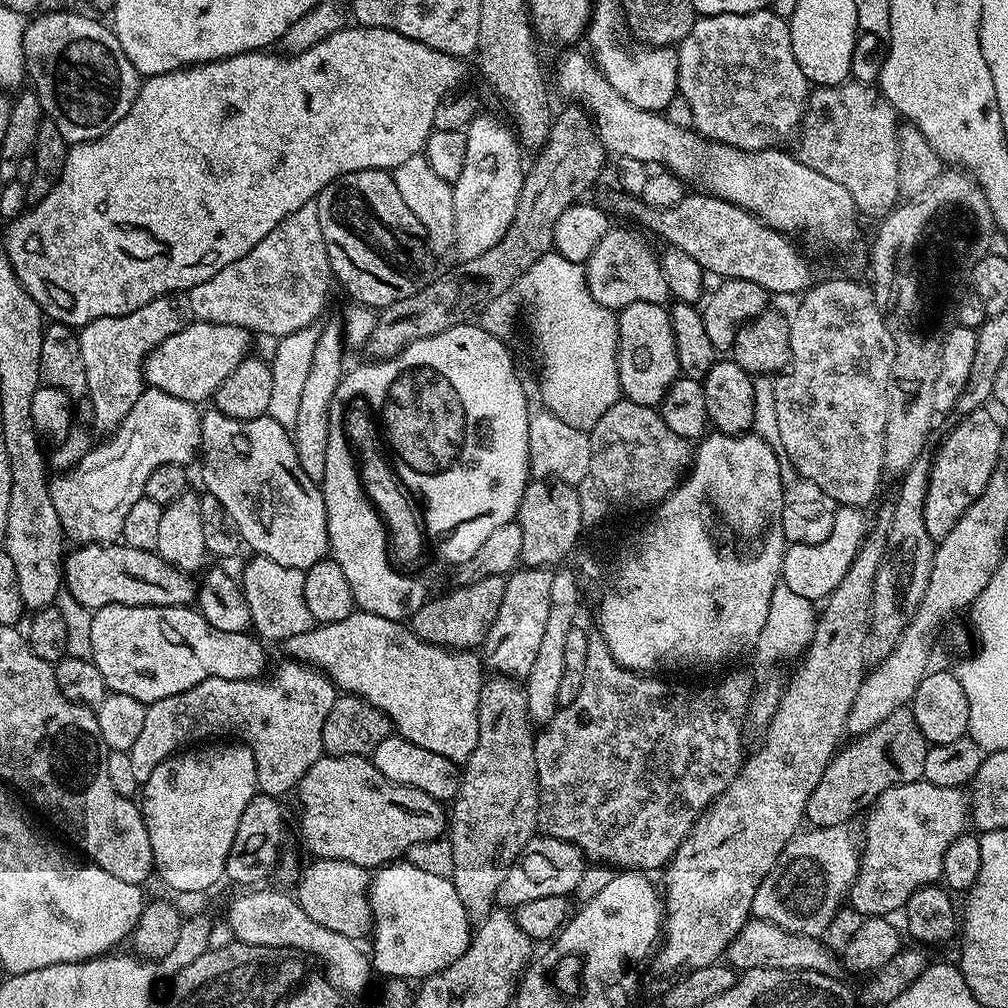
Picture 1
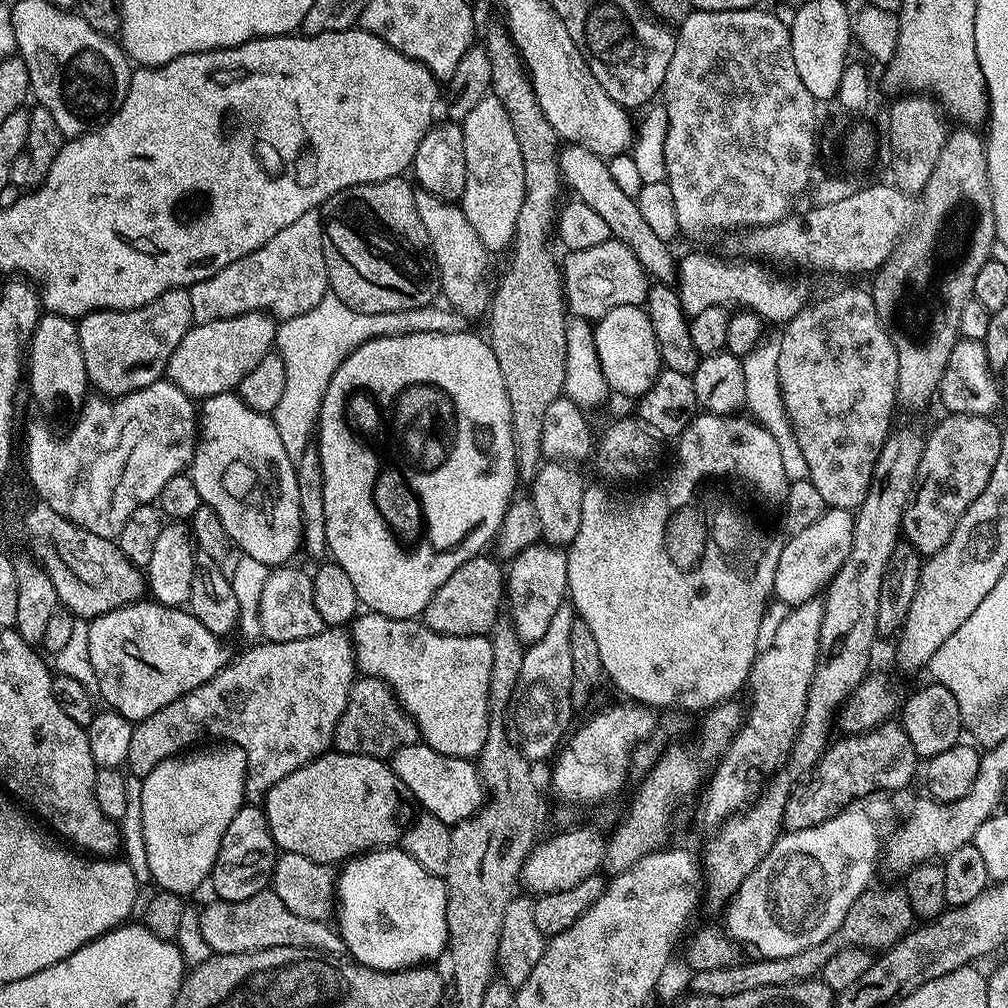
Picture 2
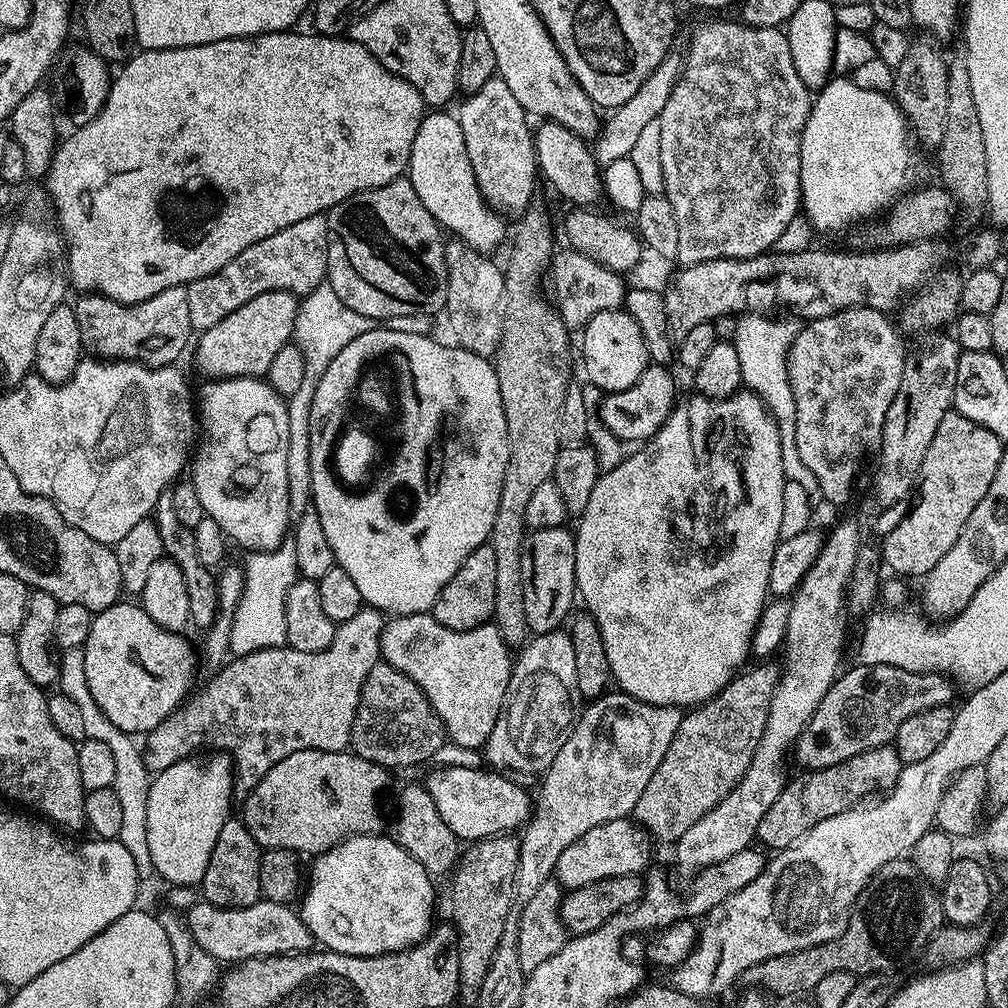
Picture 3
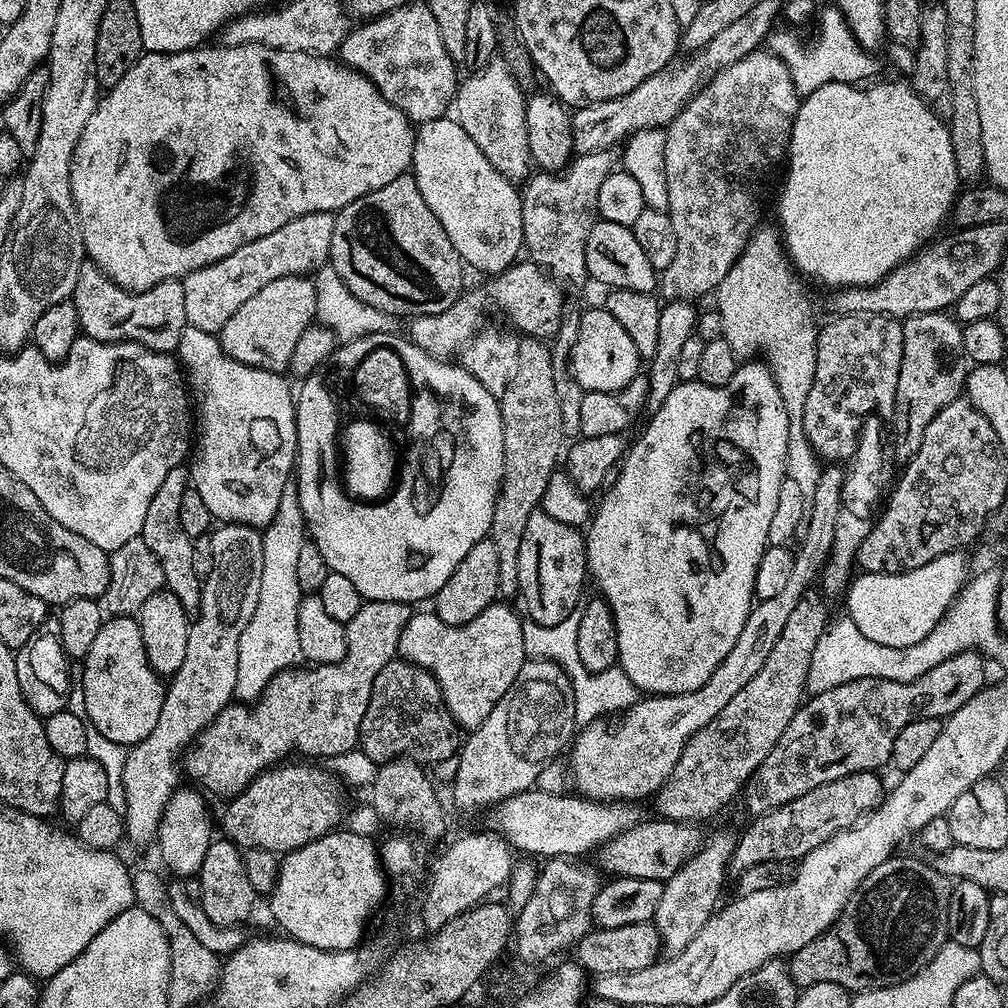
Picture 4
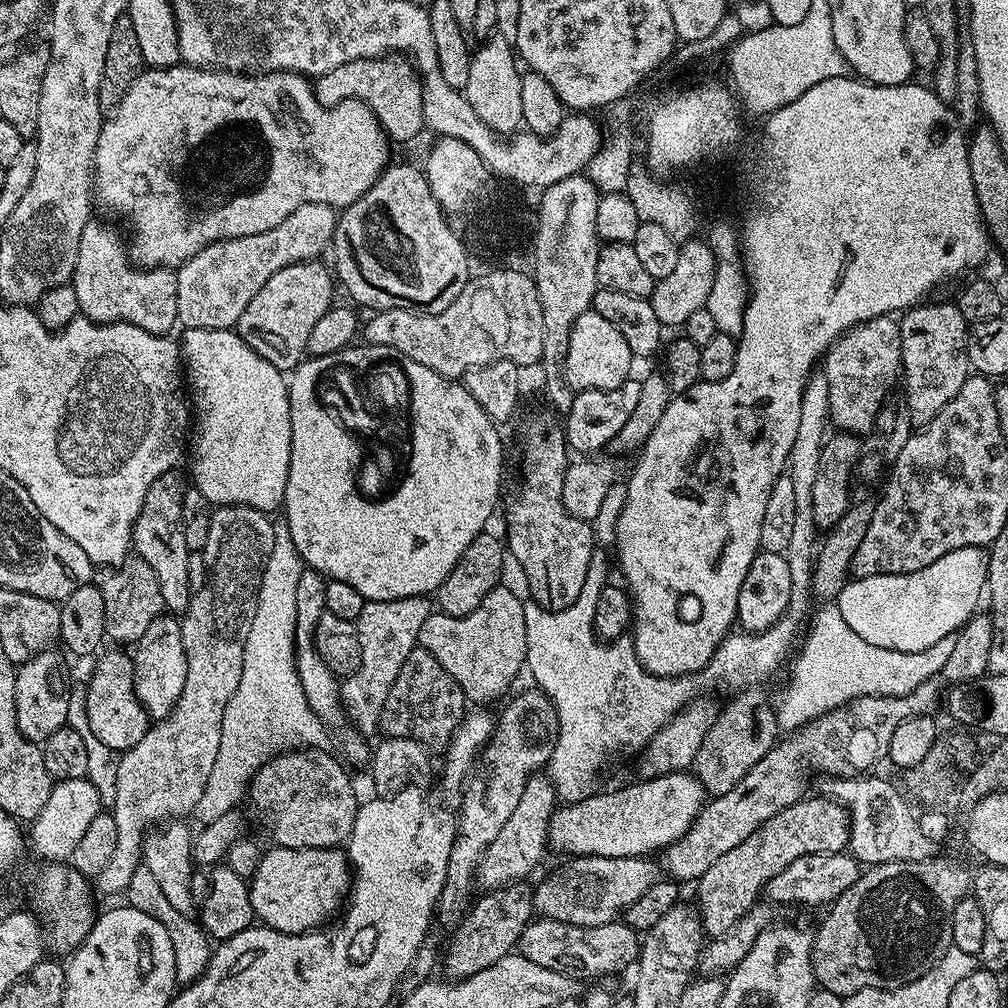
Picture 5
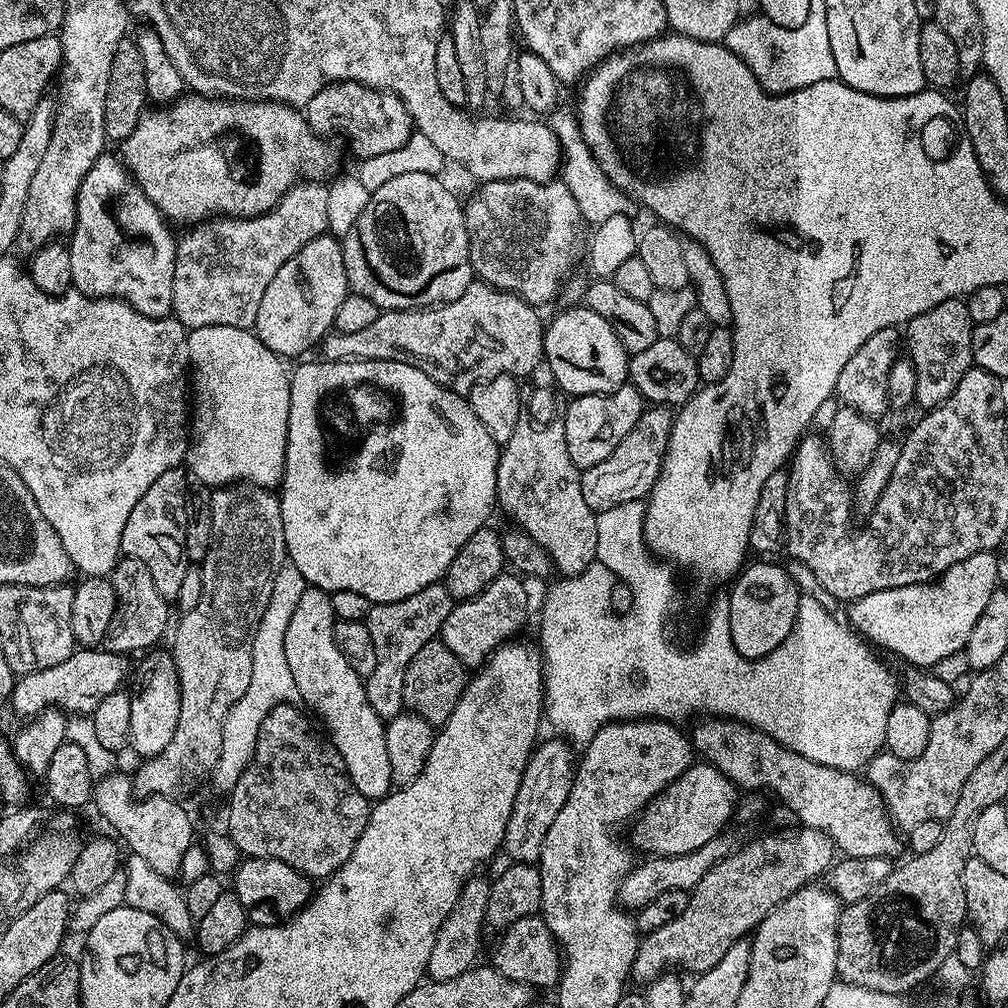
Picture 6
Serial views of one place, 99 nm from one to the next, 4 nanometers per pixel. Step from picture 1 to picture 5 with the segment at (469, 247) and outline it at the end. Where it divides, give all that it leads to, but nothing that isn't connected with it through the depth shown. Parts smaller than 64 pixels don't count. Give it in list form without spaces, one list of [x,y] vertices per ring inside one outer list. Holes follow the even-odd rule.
[[[493,34],[483,41],[472,53],[470,62],[470,82],[462,89],[464,96],[474,106],[474,114],[490,126],[490,130],[499,132],[501,136],[511,137],[521,131],[522,118],[522,82],[521,69],[516,69],[518,56],[514,47],[500,35]]]

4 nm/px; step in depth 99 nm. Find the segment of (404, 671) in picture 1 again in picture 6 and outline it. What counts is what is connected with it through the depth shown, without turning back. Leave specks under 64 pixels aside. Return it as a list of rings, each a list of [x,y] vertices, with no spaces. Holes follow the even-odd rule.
[[[505,570],[501,572],[482,594],[472,600],[453,603],[450,614],[442,622],[438,633],[450,650],[466,666],[479,666],[491,657],[501,644],[511,641],[512,636],[524,624],[528,616],[528,592],[524,589],[525,581],[519,575]]]

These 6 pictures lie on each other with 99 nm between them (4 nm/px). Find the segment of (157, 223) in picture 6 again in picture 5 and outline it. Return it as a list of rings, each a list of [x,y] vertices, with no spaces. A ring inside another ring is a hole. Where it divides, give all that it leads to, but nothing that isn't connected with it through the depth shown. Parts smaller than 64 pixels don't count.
[[[96,218],[89,219],[86,230],[82,230],[82,242],[78,242],[78,266],[74,266],[71,286],[78,294],[80,315],[96,324],[133,324],[155,336],[171,333],[178,324],[178,282],[176,273],[170,268],[138,268],[130,261],[129,251],[120,245],[120,240]]]

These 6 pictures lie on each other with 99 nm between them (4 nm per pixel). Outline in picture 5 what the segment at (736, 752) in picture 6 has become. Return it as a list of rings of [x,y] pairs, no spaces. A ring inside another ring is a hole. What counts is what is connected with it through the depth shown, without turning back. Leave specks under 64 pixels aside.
[[[877,774],[828,778],[823,781],[823,795],[836,800],[847,808],[852,825],[848,835],[851,855],[861,865],[885,864],[886,862],[922,862],[938,855],[938,845],[930,842],[918,830],[919,815],[904,801],[905,793]]]

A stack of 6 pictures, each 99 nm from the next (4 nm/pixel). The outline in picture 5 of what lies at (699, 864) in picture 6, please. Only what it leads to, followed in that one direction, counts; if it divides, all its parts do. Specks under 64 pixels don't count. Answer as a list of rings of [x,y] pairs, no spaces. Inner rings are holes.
[[[578,856],[569,864],[535,885],[532,903],[545,920],[557,920],[574,926],[602,926],[613,923],[650,886],[661,879],[662,869],[655,859],[643,856],[606,858],[605,856]]]

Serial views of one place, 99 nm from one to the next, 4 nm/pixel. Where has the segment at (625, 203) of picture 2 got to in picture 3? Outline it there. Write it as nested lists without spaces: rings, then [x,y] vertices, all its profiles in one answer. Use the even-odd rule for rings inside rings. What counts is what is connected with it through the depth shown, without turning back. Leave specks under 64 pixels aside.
[[[544,120],[534,128],[536,141],[536,166],[539,175],[561,196],[569,200],[572,206],[596,206],[605,195],[601,167],[597,164],[593,149],[585,137],[566,130],[553,120]]]

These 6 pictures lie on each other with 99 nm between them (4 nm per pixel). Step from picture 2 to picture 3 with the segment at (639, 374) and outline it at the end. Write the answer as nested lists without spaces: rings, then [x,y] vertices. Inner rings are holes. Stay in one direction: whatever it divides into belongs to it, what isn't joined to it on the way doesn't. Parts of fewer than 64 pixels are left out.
[[[611,308],[602,310],[590,318],[590,322],[582,329],[584,335],[584,372],[586,380],[598,386],[604,394],[621,392],[638,378],[642,378],[642,370],[649,366],[646,342],[642,338],[642,330],[638,330],[638,322],[630,318],[623,310]]]

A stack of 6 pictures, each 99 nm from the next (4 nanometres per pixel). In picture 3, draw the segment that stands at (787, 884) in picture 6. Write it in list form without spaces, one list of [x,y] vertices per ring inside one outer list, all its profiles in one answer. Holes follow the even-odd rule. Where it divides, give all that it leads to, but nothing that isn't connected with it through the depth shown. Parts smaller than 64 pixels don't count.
[[[885,746],[854,754],[854,758],[838,766],[809,771],[801,788],[798,781],[789,779],[782,794],[774,798],[774,806],[766,810],[766,818],[762,818],[756,831],[756,840],[764,843],[765,849],[790,847],[794,841],[801,840],[811,828],[818,826],[818,822],[826,822],[826,818],[834,818],[834,814],[842,814],[847,808],[859,805],[863,796],[868,796],[871,792],[883,793],[891,790],[898,782],[901,767],[895,747]]]

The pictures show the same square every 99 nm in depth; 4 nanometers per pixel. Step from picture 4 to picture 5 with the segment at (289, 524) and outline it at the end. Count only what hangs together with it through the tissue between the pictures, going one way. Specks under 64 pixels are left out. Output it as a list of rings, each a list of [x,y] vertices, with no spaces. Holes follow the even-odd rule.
[[[277,523],[274,530],[274,551],[270,554],[270,562],[266,562],[266,574],[262,574],[258,610],[254,610],[254,622],[250,622],[250,634],[246,634],[246,650],[242,654],[242,679],[238,682],[238,690],[234,690],[234,698],[226,702],[226,714],[222,714],[222,742],[218,742],[218,758],[214,758],[206,790],[202,790],[202,798],[194,813],[201,825],[215,822],[217,818],[222,818],[222,814],[230,814],[241,807],[239,804],[247,797],[248,785],[254,774],[265,762],[280,755],[285,747],[284,735],[287,732],[292,732],[293,745],[296,746],[319,748],[325,743],[326,726],[320,721],[318,714],[310,710],[310,702],[306,702],[306,694],[302,690],[296,669],[296,587],[298,578],[302,578],[305,570],[304,559],[294,546],[294,538],[290,538],[287,523]]]

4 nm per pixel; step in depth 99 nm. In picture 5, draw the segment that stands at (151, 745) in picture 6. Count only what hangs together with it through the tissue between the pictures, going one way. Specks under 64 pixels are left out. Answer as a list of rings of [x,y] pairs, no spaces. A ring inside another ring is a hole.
[[[161,614],[154,622],[150,622],[150,630],[146,630],[146,634],[142,634],[142,638],[136,641],[131,658],[134,690],[138,694],[138,702],[142,702],[149,721],[166,719],[182,694],[182,686],[186,686],[186,646],[182,646],[180,620],[172,614]]]

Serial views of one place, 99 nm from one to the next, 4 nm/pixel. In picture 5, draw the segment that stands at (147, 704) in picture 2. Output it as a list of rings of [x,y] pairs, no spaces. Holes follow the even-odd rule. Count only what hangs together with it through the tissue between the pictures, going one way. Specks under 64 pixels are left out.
[[[106,652],[99,657],[101,660],[97,662],[92,677],[89,678],[88,684],[86,683],[86,718],[90,718],[90,730],[94,730],[102,746],[106,746],[111,752],[123,754],[129,748],[138,746],[138,742],[142,742],[149,730],[150,721],[134,690],[131,655]]]

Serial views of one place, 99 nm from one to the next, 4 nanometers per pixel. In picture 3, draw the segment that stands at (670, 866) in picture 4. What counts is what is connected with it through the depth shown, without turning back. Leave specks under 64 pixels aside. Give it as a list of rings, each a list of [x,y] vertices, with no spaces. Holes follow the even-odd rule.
[[[632,818],[594,826],[586,830],[582,838],[566,846],[566,850],[562,850],[556,863],[554,879],[561,889],[571,890],[615,876],[635,876],[643,873],[643,868],[651,862],[652,845],[654,845],[652,836]]]

